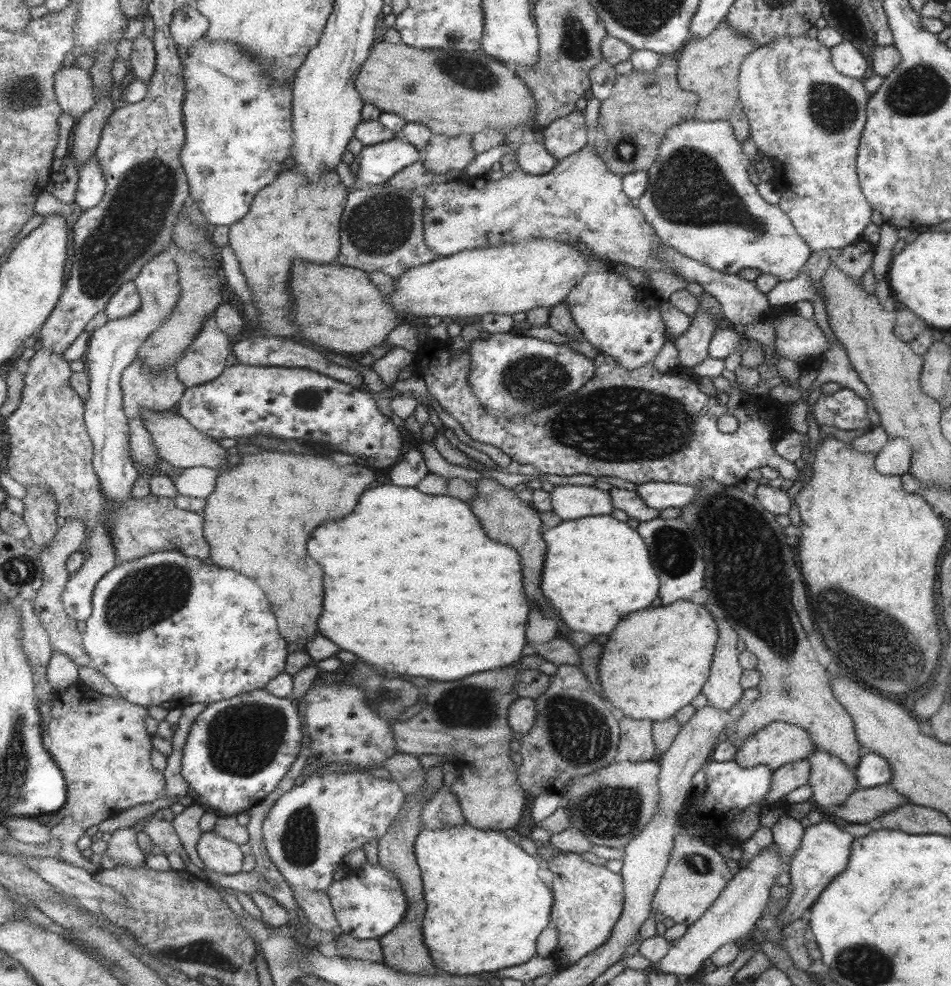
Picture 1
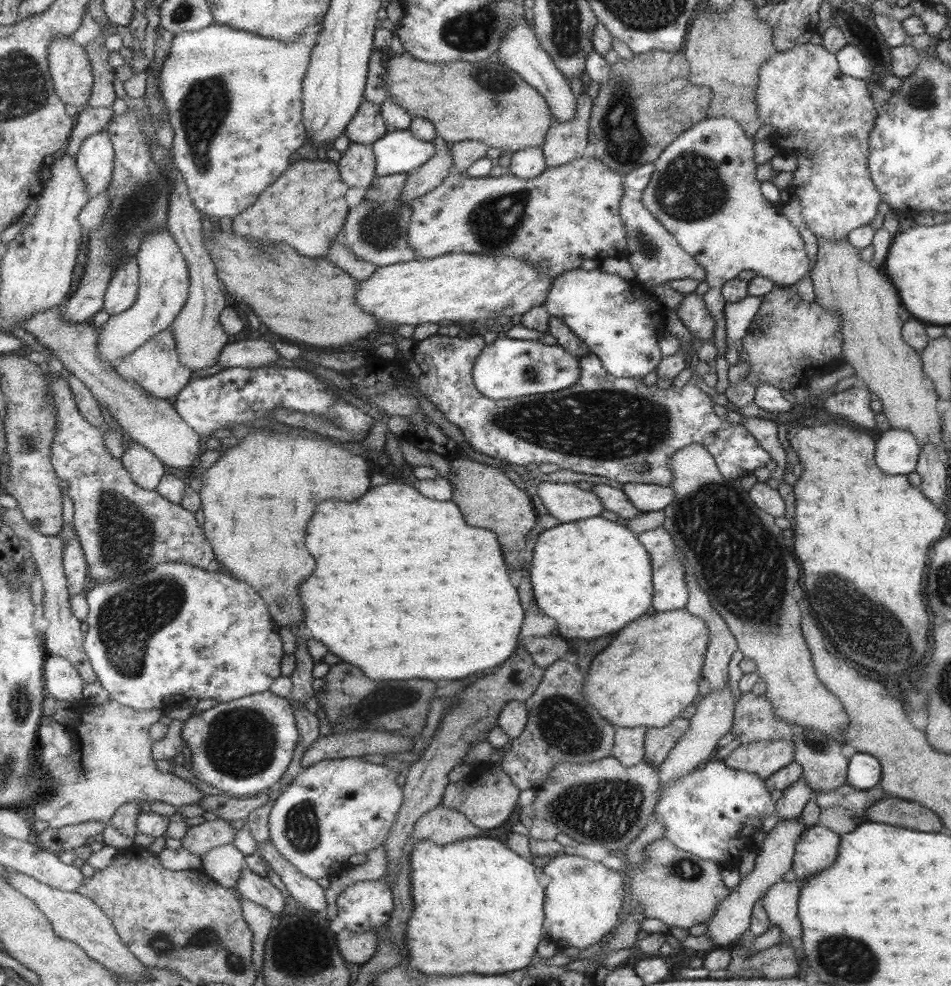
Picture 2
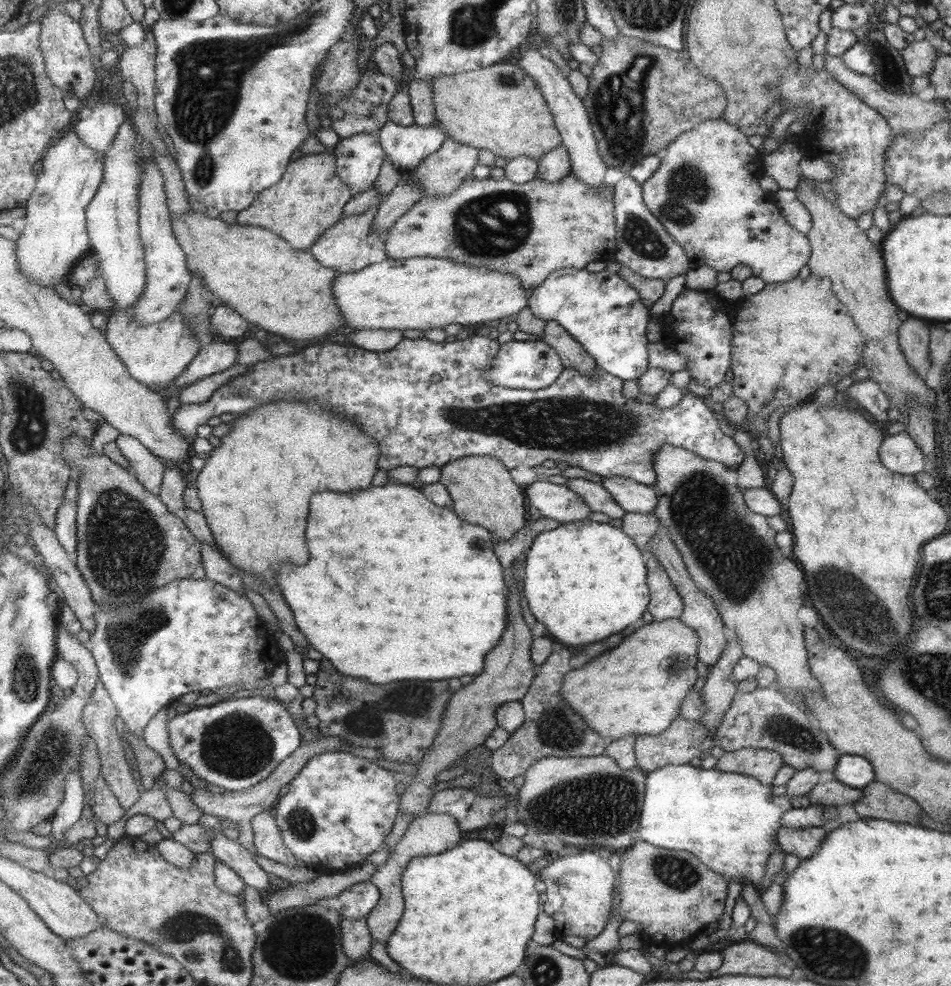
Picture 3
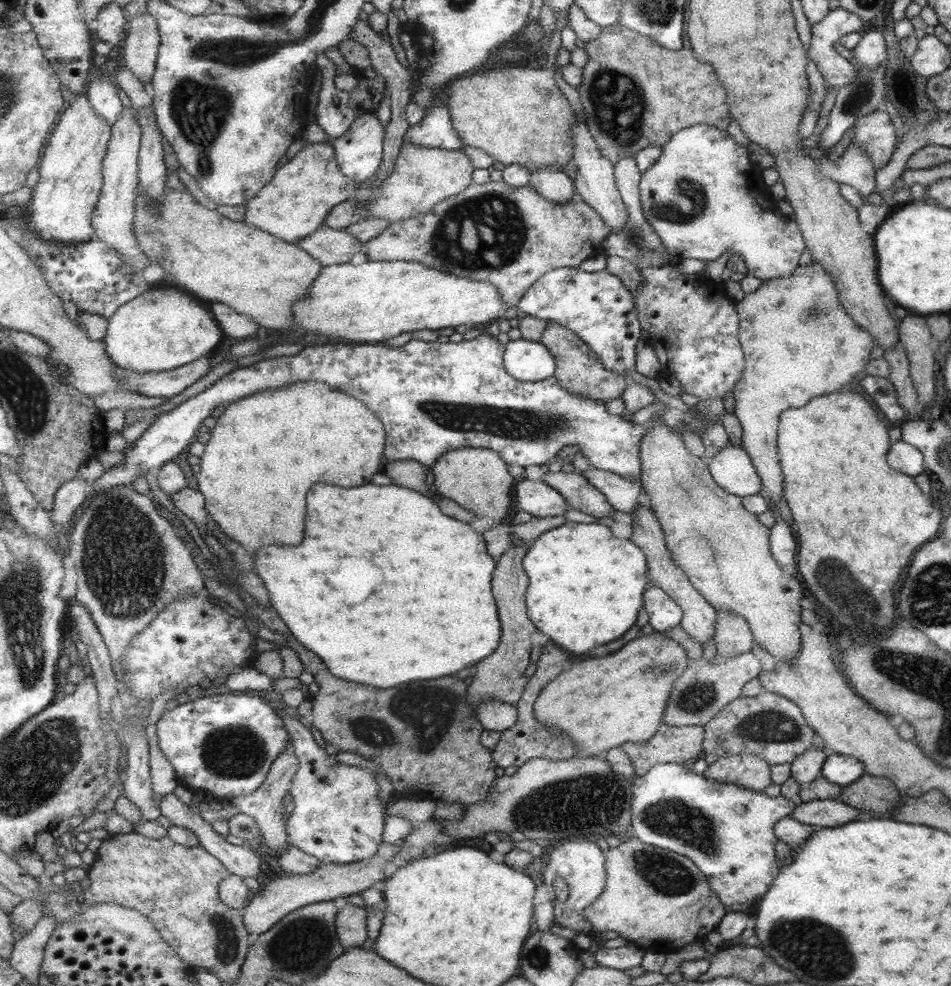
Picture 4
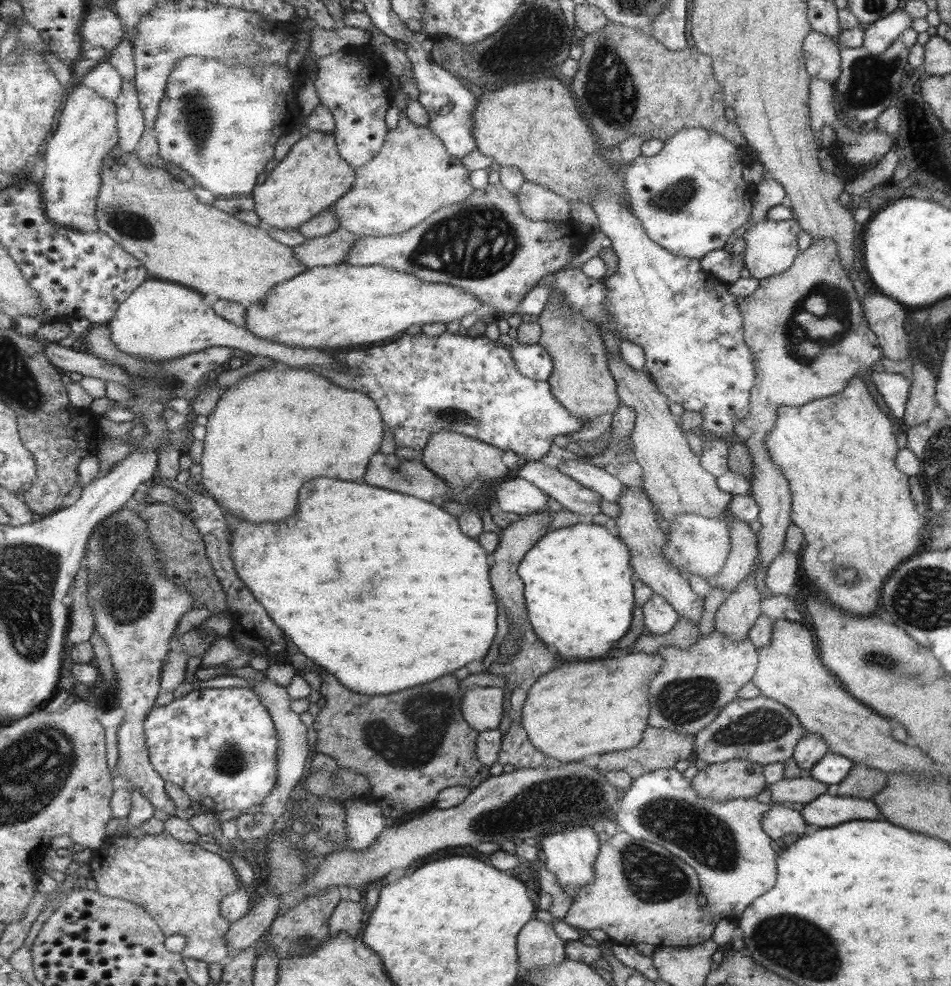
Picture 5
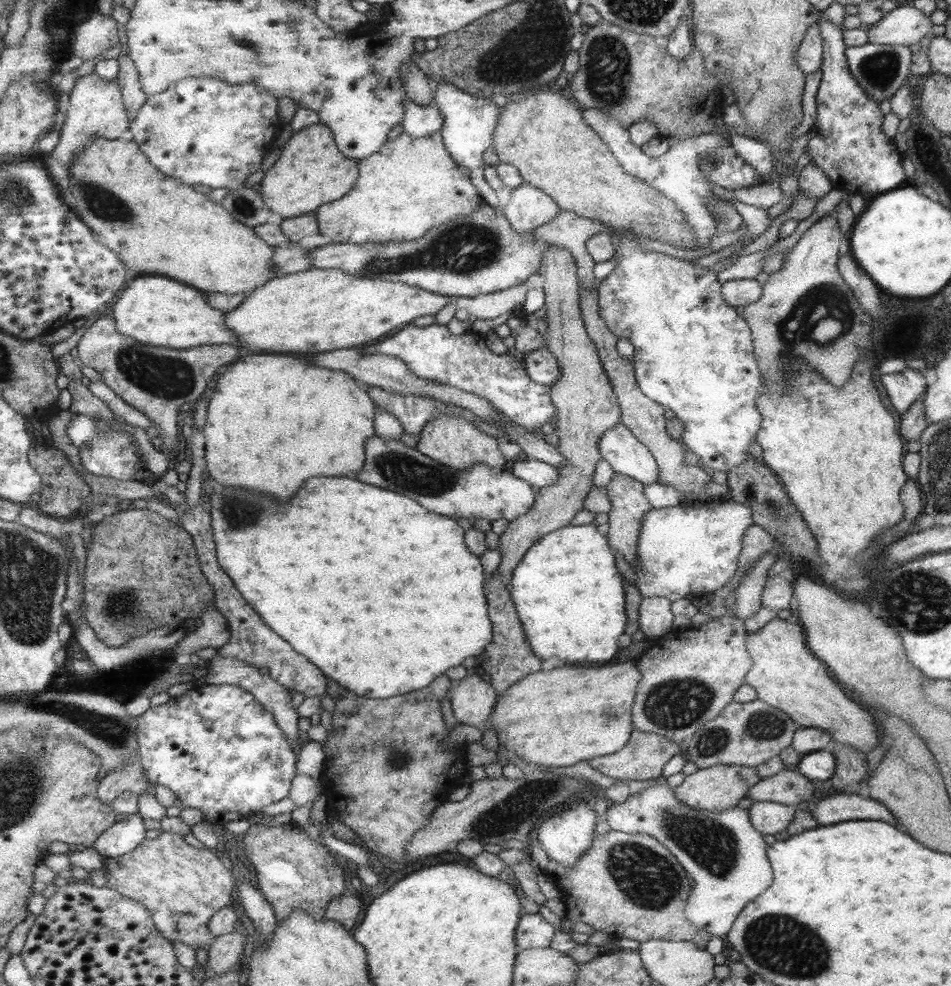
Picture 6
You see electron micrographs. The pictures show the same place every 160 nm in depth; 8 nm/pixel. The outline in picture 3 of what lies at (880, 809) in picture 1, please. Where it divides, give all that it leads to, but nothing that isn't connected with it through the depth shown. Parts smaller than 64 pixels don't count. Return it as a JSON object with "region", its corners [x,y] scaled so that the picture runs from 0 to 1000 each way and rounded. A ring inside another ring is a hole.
{"region":[[[878,790],[866,794],[859,793],[849,804],[852,816],[855,817],[865,815],[865,817],[876,818],[891,813],[896,815],[905,809],[905,800],[889,797]]]}

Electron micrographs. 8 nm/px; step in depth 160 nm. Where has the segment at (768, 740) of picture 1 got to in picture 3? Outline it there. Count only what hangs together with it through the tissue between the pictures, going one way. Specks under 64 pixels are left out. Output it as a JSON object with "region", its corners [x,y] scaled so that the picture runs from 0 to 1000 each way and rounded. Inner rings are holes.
{"region":[[[783,759],[761,764],[753,771],[750,779],[771,785],[783,785],[810,797],[821,776],[823,770],[816,762]]]}

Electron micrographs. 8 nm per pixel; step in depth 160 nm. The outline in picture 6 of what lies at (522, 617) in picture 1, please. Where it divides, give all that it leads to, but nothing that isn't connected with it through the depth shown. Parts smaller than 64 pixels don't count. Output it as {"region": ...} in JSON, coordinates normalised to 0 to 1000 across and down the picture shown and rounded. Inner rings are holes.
{"region":[[[325,485],[325,489],[321,489],[321,493],[312,497],[312,501],[308,501],[308,505],[295,511],[279,501],[237,493],[232,499],[226,498],[222,501],[221,520],[229,569],[247,591],[249,598],[277,625],[278,630],[293,645],[298,645],[300,651],[306,653],[310,661],[319,663],[329,675],[335,677],[340,687],[347,688],[356,698],[371,702],[374,706],[405,709],[447,698],[460,687],[467,685],[470,677],[483,675],[487,667],[501,666],[517,650],[517,631],[512,629],[512,606],[511,603],[508,604],[508,578],[504,565],[491,560],[491,552],[487,552],[487,538],[478,531],[478,527],[449,519],[438,509],[422,501],[407,499],[367,485]]]}

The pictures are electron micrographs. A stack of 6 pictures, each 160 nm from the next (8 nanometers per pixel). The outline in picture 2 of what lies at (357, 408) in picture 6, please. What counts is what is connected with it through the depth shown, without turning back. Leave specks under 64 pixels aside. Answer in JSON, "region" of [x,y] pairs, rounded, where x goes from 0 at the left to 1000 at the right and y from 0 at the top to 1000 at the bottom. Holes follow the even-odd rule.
{"region":[[[264,437],[245,454],[238,456],[228,469],[212,483],[212,517],[210,524],[217,544],[223,551],[228,568],[279,606],[286,626],[293,636],[305,636],[319,631],[319,619],[312,604],[312,592],[329,578],[329,566],[319,554],[321,533],[333,509],[354,505],[361,509],[373,507],[388,497],[388,471],[348,447],[333,446],[312,439],[269,440]]]}

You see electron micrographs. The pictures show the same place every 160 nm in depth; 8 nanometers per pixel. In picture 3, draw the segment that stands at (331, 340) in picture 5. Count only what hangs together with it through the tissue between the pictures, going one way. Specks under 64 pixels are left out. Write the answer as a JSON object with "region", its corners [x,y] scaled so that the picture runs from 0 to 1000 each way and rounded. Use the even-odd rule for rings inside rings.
{"region":[[[428,262],[425,264],[405,264],[388,268],[373,276],[353,277],[348,288],[353,310],[358,318],[363,318],[363,331],[369,335],[442,335],[467,334],[472,329],[497,330],[514,328],[518,325],[544,318],[554,310],[556,299],[547,290],[542,278],[512,276],[504,278],[499,271],[489,271],[487,267],[460,262]]]}

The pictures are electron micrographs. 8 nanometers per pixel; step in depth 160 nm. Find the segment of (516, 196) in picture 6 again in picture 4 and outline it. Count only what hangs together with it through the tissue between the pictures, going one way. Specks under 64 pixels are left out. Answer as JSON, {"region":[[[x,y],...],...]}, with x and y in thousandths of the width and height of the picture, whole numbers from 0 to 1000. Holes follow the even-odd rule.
{"region":[[[578,168],[558,174],[555,189],[559,190],[566,199],[572,199],[577,205],[590,208],[594,208],[600,202],[604,194],[603,185],[592,172],[584,172]]]}

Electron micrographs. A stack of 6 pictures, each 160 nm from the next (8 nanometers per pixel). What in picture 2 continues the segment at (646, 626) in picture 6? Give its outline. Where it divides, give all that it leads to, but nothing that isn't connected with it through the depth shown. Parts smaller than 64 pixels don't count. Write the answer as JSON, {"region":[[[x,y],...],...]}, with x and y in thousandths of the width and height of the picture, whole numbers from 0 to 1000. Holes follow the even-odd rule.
{"region":[[[698,534],[681,538],[671,543],[678,558],[682,558],[682,566],[687,566],[687,594],[691,594],[691,602],[687,602],[686,621],[719,619],[723,611],[722,587],[719,586],[720,568],[711,558],[706,542]]]}

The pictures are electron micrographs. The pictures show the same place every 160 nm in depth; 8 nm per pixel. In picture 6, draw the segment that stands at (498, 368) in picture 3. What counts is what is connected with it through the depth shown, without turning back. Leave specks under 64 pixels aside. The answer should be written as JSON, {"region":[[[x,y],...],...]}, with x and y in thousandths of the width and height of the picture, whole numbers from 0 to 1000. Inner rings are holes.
{"region":[[[573,351],[552,360],[552,375],[560,387],[571,391],[580,391],[589,382],[589,370],[585,362]]]}

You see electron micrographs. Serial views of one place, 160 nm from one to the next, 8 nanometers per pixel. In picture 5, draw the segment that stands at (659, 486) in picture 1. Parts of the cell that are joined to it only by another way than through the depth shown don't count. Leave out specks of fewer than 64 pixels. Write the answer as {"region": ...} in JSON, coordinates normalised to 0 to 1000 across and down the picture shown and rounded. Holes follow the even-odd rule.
{"region":[[[606,466],[588,467],[586,478],[606,486],[611,493],[628,498],[631,504],[638,509],[648,509],[652,504],[655,492],[646,484],[642,477],[632,477],[621,473],[616,468]]]}

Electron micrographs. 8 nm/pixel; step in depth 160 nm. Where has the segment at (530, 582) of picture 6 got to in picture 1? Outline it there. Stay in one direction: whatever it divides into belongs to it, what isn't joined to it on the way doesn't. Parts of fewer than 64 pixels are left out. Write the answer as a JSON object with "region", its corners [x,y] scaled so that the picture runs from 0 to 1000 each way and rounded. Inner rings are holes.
{"region":[[[641,521],[590,528],[572,540],[572,550],[575,553],[572,562],[573,594],[569,594],[569,598],[573,598],[573,606],[590,623],[590,629],[599,641],[615,641],[623,646],[639,644],[647,638],[647,633],[661,623],[661,619],[676,619],[691,606],[693,590],[685,578],[677,547],[671,539],[664,538],[657,529],[650,528]]]}

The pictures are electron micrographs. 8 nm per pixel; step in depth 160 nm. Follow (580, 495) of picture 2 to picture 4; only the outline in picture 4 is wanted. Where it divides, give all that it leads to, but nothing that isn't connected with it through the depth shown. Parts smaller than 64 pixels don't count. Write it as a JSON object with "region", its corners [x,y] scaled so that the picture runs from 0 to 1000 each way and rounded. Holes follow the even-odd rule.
{"region":[[[550,486],[544,489],[543,517],[550,517],[560,524],[573,525],[591,522],[598,516],[594,505],[581,494],[568,487]]]}

